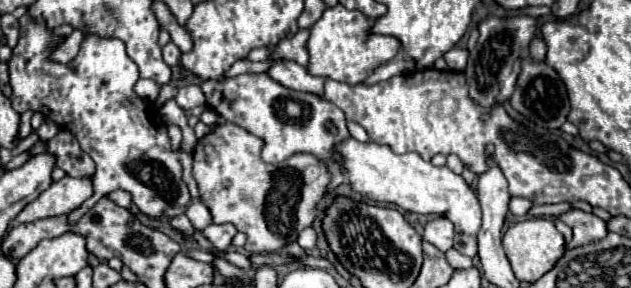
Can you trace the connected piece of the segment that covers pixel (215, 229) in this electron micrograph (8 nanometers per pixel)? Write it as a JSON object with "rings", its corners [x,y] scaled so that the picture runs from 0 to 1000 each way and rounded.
{"rings":[[[330,781],[323,802],[323,823],[333,830],[333,844],[342,858],[342,865],[358,865],[365,858],[368,844],[368,823],[374,816],[374,788],[371,781]]]}

